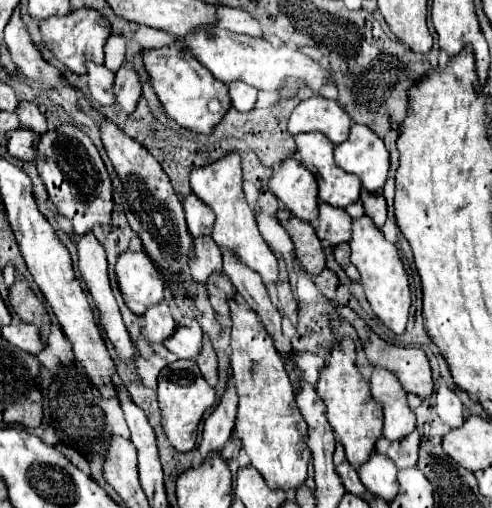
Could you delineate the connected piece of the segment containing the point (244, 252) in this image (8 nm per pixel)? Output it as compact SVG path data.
M232 151L232 153L226 153L224 157L220 157L218 161L214 161L214 163L208 163L208 165L202 165L202 167L192 167L190 185L192 185L192 191L202 201L206 201L206 205L210 205L210 209L216 215L214 231L212 231L214 241L220 247L232 249L244 265L256 269L256 273L260 273L260 277L264 279L266 285L276 283L276 279L278 279L276 257L274 257L274 253L270 251L270 247L266 245L266 241L262 239L262 235L258 231L254 209L244 199L240 155Z

